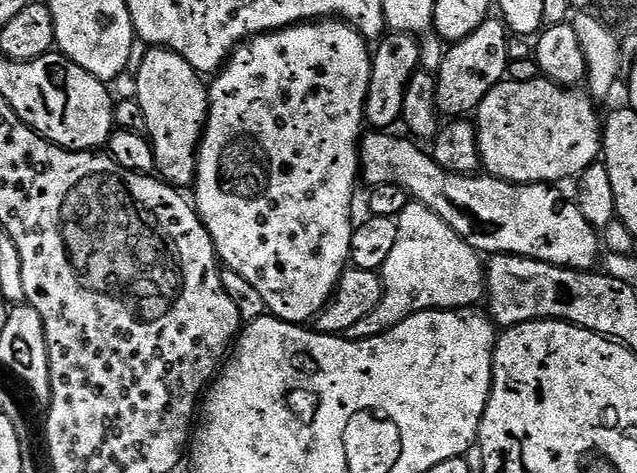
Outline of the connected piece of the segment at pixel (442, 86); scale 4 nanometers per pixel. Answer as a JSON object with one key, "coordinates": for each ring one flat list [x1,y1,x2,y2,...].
{"coordinates":[[488,18,469,36,454,43,446,51,441,69,435,74,436,107,442,113,450,112,448,115,453,118,476,113,483,98,487,98,492,88,506,79,511,63,510,39,510,33,500,19]]}

